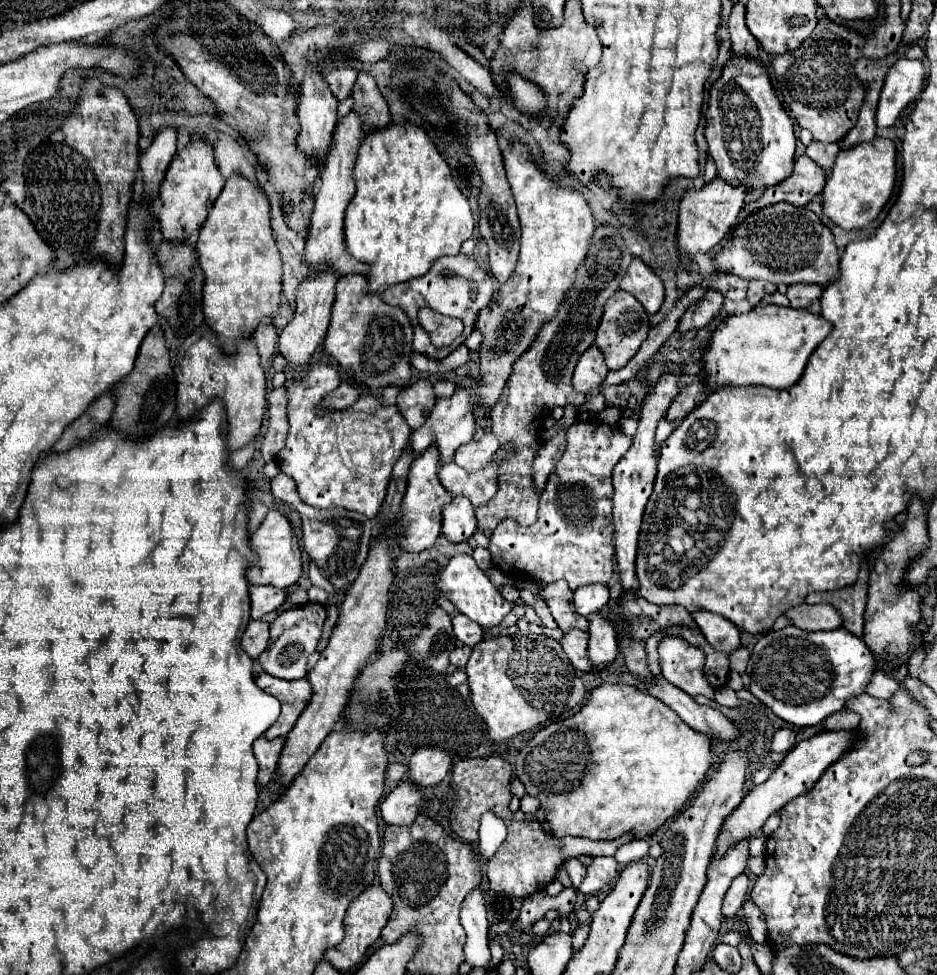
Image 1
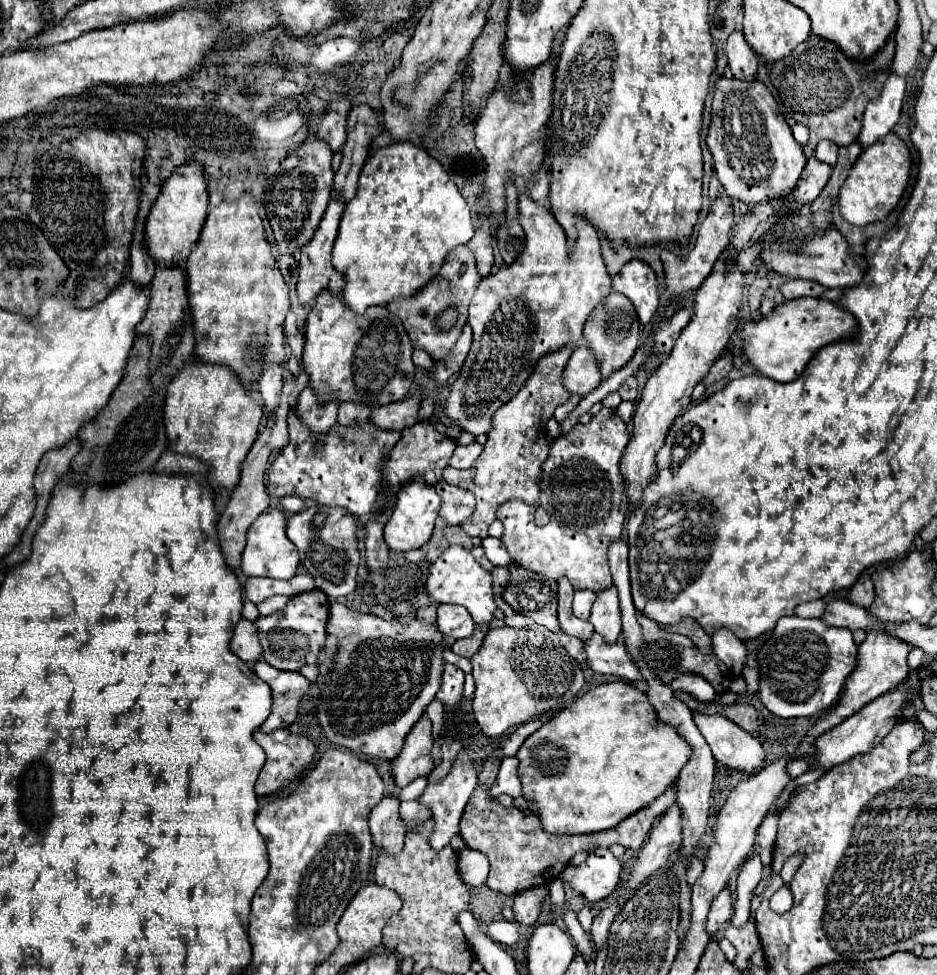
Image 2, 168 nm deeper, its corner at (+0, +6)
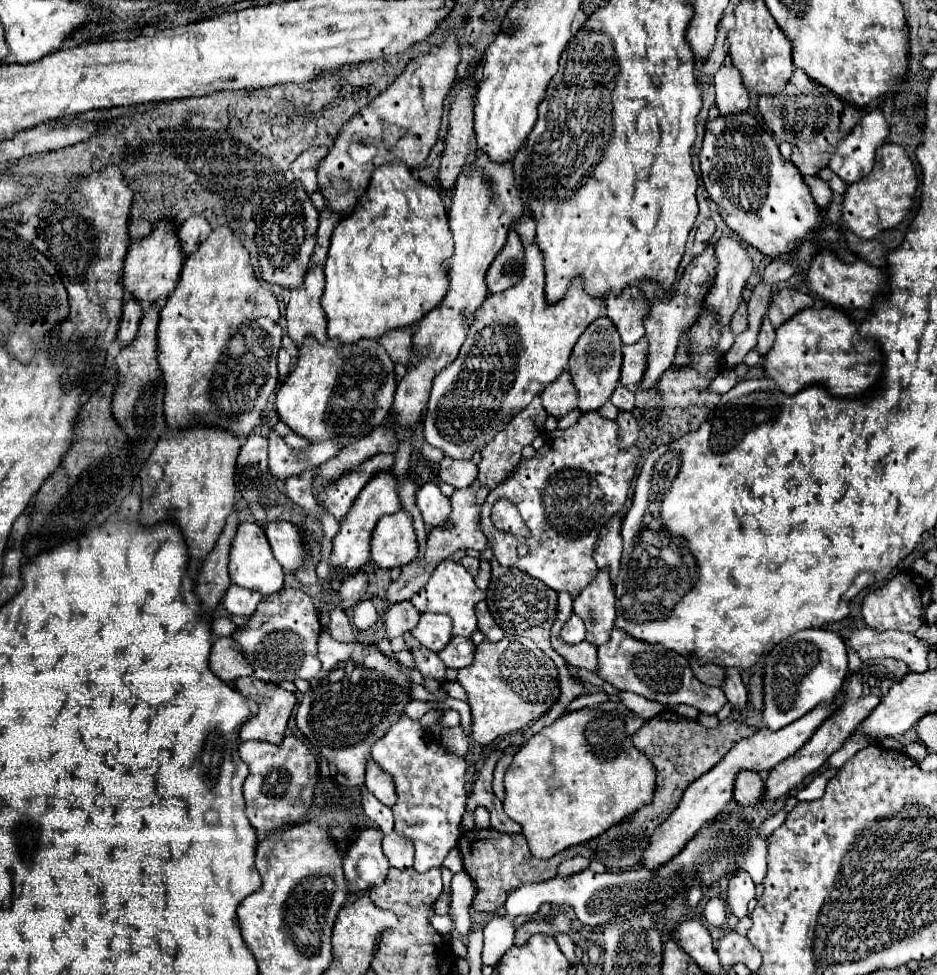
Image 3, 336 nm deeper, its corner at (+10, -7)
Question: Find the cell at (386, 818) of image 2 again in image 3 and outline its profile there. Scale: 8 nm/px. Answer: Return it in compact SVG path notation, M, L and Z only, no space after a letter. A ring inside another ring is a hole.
M369 827L363 829L351 845L347 857L343 859L343 869L351 893L381 885L385 881L389 859L381 849L381 841L383 833L379 831L379 827Z

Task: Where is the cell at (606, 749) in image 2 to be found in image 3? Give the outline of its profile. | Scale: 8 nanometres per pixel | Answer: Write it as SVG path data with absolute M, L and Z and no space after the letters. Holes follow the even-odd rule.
M605 701L559 717L553 725L535 733L515 753L505 773L503 809L523 827L529 849L537 859L547 859L567 847L585 843L587 839L611 829L619 819L625 819L639 811L639 807L651 803L655 797L655 767L631 741L631 735L643 723L645 721L629 713L623 703Z

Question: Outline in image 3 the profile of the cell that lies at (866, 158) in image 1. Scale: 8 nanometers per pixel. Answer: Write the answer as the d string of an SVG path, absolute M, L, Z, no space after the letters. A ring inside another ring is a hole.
M885 143L875 153L875 165L869 175L857 183L847 185L843 195L843 215L841 221L845 227L861 239L871 239L879 231L891 229L903 221L903 217L913 207L913 197L917 191L917 175L907 153L893 143Z

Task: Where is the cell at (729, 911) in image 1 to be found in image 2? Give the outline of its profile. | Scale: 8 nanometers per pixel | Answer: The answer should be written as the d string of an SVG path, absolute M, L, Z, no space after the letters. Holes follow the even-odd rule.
M725 888L725 890L721 890L719 896L711 902L711 910L709 910L707 924L705 924L707 934L709 934L711 938L715 938L717 932L719 932L719 928L721 928L721 924L729 922L731 916L733 916L733 900L731 900L729 888Z

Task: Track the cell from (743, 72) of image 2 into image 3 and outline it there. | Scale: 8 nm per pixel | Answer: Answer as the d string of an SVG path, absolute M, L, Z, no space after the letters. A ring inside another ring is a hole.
M723 63L715 75L715 95L717 95L717 109L721 115L747 111L749 107L749 93L743 87L743 79L739 71L731 63Z

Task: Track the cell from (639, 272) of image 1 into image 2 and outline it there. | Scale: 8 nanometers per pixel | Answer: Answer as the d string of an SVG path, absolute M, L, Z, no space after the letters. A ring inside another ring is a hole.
M637 258L627 262L621 272L613 276L613 290L633 302L641 324L651 322L659 304L659 288L655 272L645 262Z

